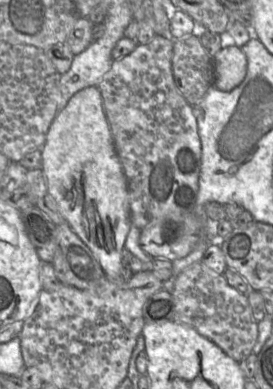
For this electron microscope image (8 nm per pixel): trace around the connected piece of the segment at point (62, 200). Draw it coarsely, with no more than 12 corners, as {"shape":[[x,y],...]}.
{"shape":[[97,86],[56,114],[41,170],[106,278],[127,282],[129,191]]}

